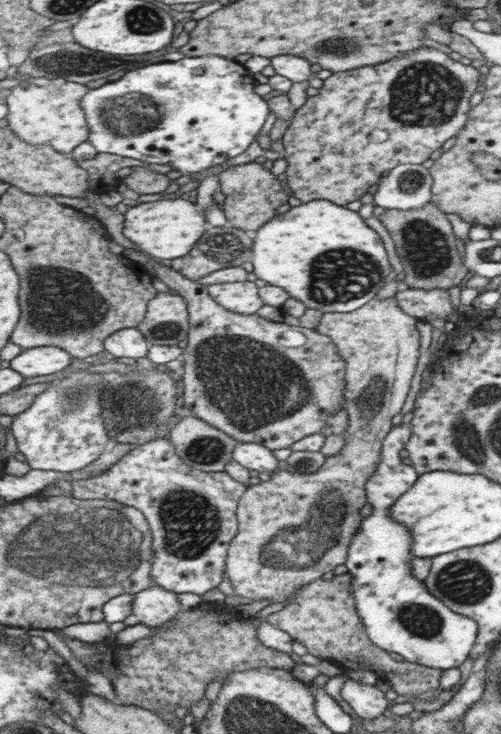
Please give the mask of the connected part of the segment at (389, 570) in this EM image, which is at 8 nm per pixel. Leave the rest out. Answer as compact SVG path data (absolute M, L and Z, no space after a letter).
M401 422L389 430L382 442L381 466L377 474L369 478L369 508L360 530L350 542L345 568L353 578L352 596L368 638L381 650L395 652L407 662L447 670L459 666L467 658L475 638L476 621L449 610L411 574L412 534L408 527L389 517L389 507L421 476L409 460L402 457L410 436L411 424Z

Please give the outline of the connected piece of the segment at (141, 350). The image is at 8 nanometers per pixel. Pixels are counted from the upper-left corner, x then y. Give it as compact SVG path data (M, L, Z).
M138 327L119 330L105 341L106 351L115 358L147 358L151 346Z

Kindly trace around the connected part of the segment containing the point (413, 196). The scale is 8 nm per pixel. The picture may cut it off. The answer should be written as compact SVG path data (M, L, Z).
M421 164L397 165L377 183L372 204L383 209L417 209L431 202L431 185L428 168Z

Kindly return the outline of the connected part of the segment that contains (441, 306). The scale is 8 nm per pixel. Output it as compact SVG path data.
M407 289L396 292L394 299L400 305L401 310L408 312L415 318L441 318L446 321L453 314L450 297L447 290L413 290Z

